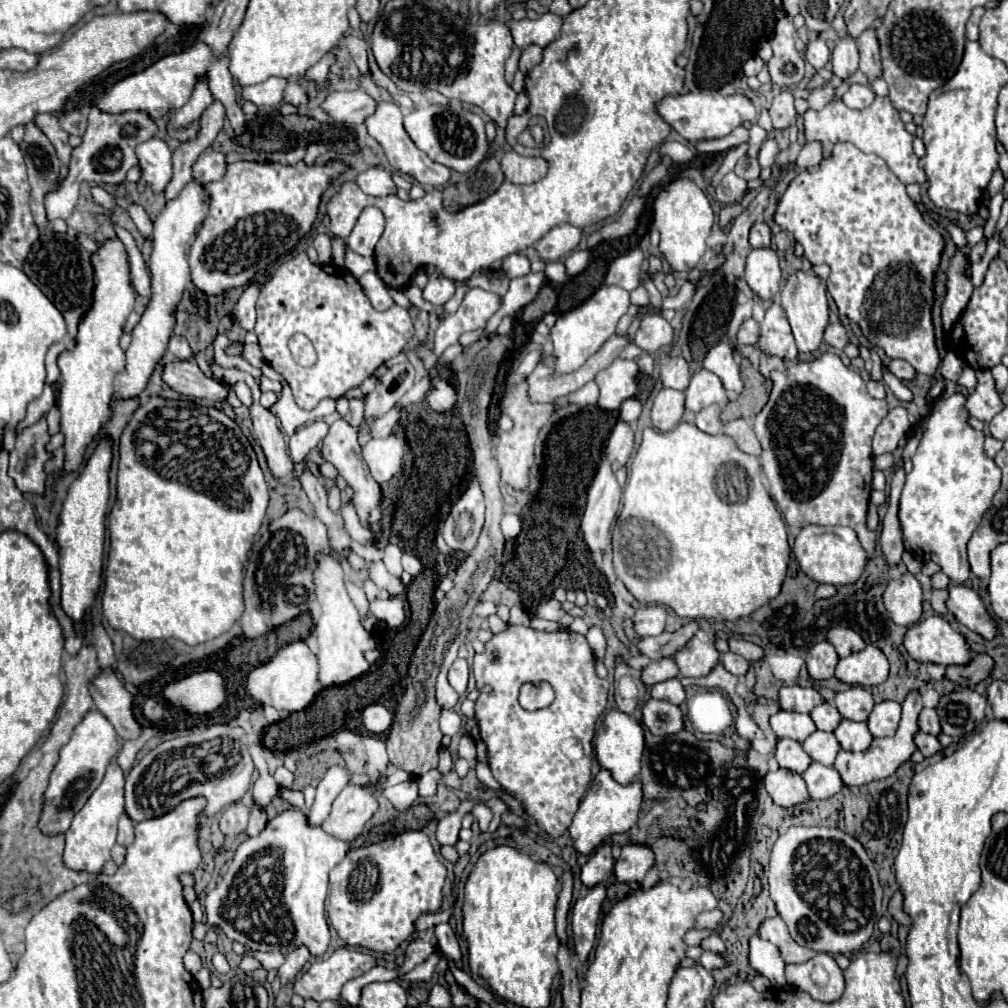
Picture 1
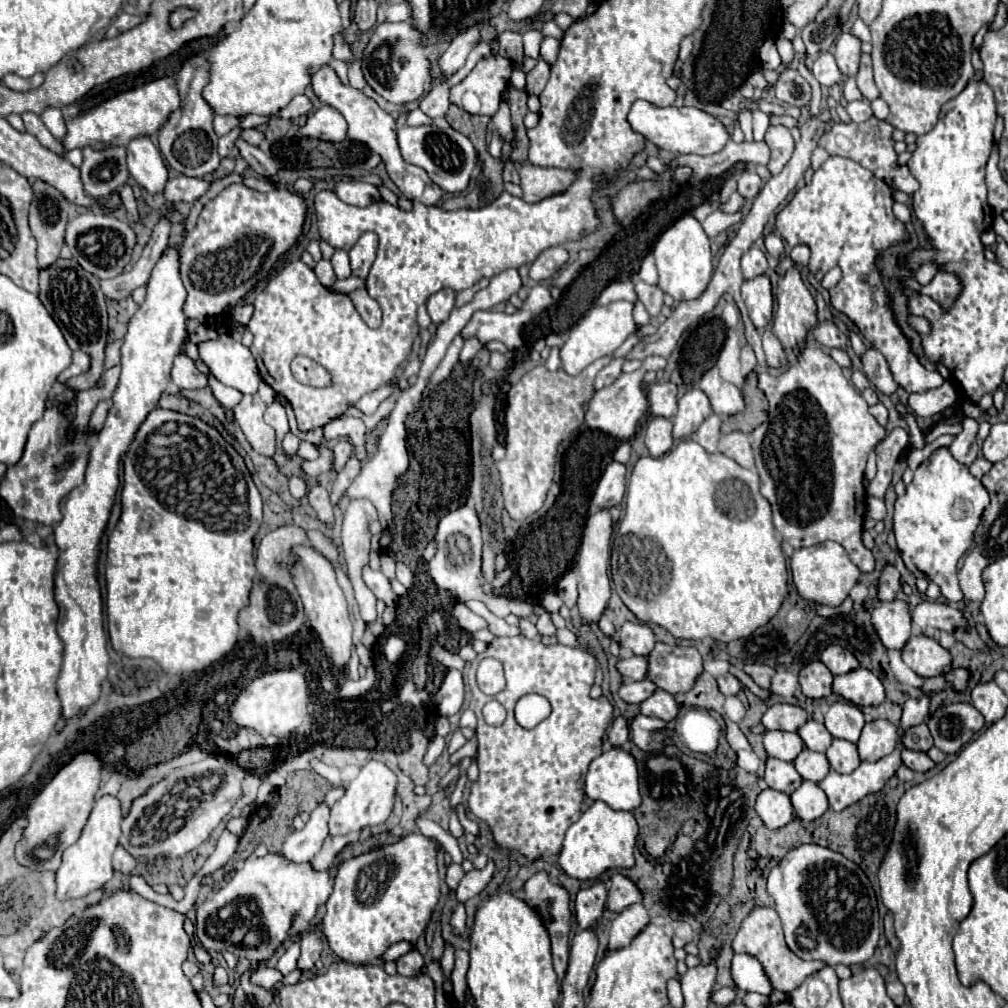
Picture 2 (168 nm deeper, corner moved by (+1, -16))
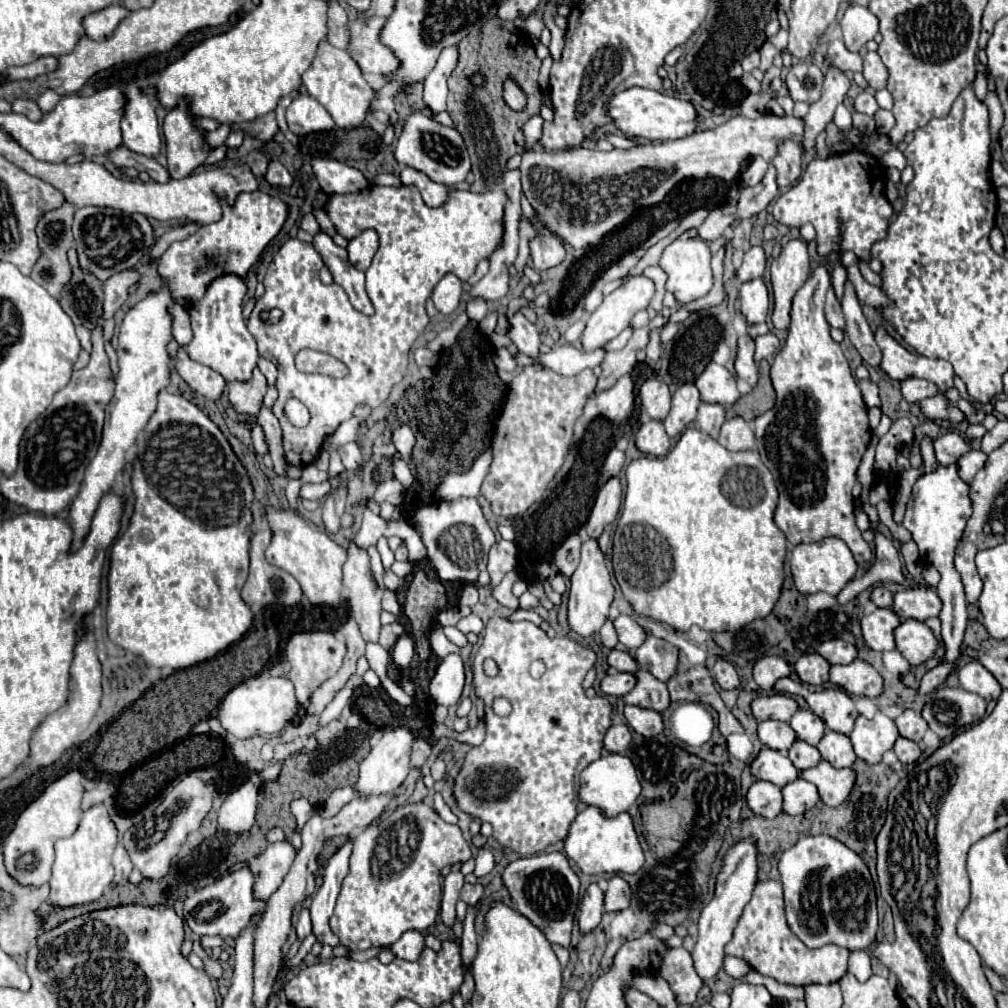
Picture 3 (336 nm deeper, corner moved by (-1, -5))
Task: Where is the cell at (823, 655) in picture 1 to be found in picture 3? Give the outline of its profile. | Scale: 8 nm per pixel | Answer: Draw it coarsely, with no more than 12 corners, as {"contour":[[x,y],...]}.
{"contour":[[819,653],[801,655],[795,663],[807,685],[829,681],[829,661]]}

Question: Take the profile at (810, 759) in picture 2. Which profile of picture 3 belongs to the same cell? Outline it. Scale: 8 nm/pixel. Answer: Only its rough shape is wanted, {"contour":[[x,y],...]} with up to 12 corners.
{"contour":[[795,741],[789,759],[799,771],[823,761],[819,749]]}

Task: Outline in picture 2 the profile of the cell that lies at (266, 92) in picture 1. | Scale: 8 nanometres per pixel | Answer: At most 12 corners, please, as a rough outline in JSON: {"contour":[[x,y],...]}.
{"contour":[[215,116],[217,136],[231,132],[241,120],[235,116]]}

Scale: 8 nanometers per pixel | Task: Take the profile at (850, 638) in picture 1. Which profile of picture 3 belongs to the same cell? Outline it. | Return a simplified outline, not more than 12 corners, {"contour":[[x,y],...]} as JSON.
{"contour":[[831,639],[819,645],[831,665],[847,665],[857,659],[857,649]]}

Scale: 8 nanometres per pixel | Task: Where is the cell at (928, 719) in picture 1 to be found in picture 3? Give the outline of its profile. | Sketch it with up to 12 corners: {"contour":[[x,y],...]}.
{"contour":[[913,709],[895,719],[901,737],[919,743],[929,729]]}

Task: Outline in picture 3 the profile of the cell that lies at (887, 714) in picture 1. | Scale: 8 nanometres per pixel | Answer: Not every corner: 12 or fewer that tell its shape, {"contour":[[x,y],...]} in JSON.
{"contour":[[877,711],[859,715],[851,737],[857,757],[879,763],[899,731]]}

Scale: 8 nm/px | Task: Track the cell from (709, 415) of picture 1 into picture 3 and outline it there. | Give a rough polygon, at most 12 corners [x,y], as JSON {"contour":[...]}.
{"contour":[[699,405],[695,427],[717,439],[723,421],[723,405]]}

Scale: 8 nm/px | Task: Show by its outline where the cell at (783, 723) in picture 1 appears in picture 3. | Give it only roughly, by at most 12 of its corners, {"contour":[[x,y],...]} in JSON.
{"contour":[[761,721],[765,747],[787,753],[797,741],[791,725]]}

